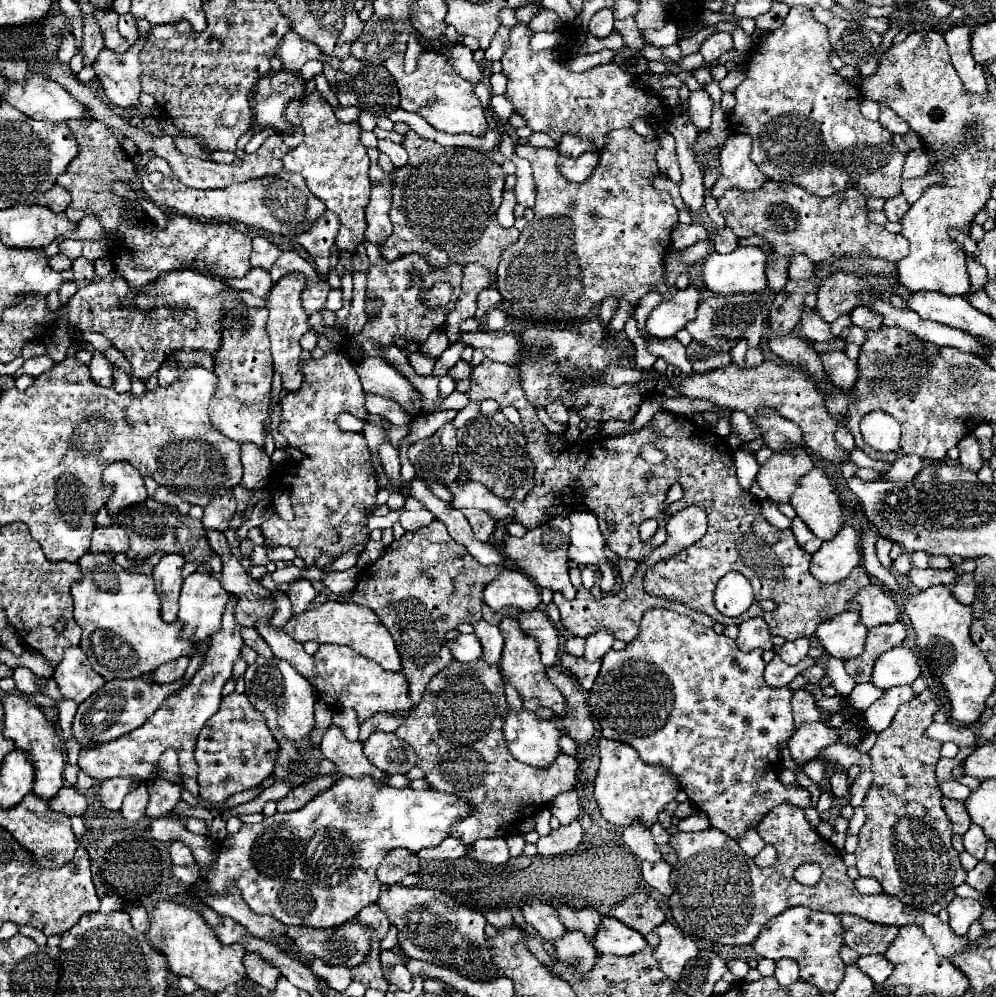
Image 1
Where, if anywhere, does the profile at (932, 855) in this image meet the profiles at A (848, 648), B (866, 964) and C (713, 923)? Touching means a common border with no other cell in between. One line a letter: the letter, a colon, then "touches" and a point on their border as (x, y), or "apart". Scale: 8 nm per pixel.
A: apart
B: apart
C: touches (909, 904)

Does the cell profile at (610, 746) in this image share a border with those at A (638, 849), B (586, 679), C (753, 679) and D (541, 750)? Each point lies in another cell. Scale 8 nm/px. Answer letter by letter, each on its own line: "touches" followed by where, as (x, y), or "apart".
A: touches (640, 822)
B: apart
C: touches (643, 760)
D: apart

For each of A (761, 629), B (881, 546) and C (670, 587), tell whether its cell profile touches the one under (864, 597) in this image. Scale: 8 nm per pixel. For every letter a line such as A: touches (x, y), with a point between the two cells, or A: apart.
A: apart
B: apart
C: touches (857, 592)

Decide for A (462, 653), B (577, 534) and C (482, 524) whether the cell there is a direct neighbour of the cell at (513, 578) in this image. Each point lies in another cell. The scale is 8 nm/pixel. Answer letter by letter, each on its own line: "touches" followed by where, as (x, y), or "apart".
A: apart
B: apart
C: apart

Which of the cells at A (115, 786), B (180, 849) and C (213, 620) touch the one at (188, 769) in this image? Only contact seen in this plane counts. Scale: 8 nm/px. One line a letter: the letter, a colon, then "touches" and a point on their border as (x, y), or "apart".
A: touches (122, 776)
B: apart
C: touches (221, 618)

